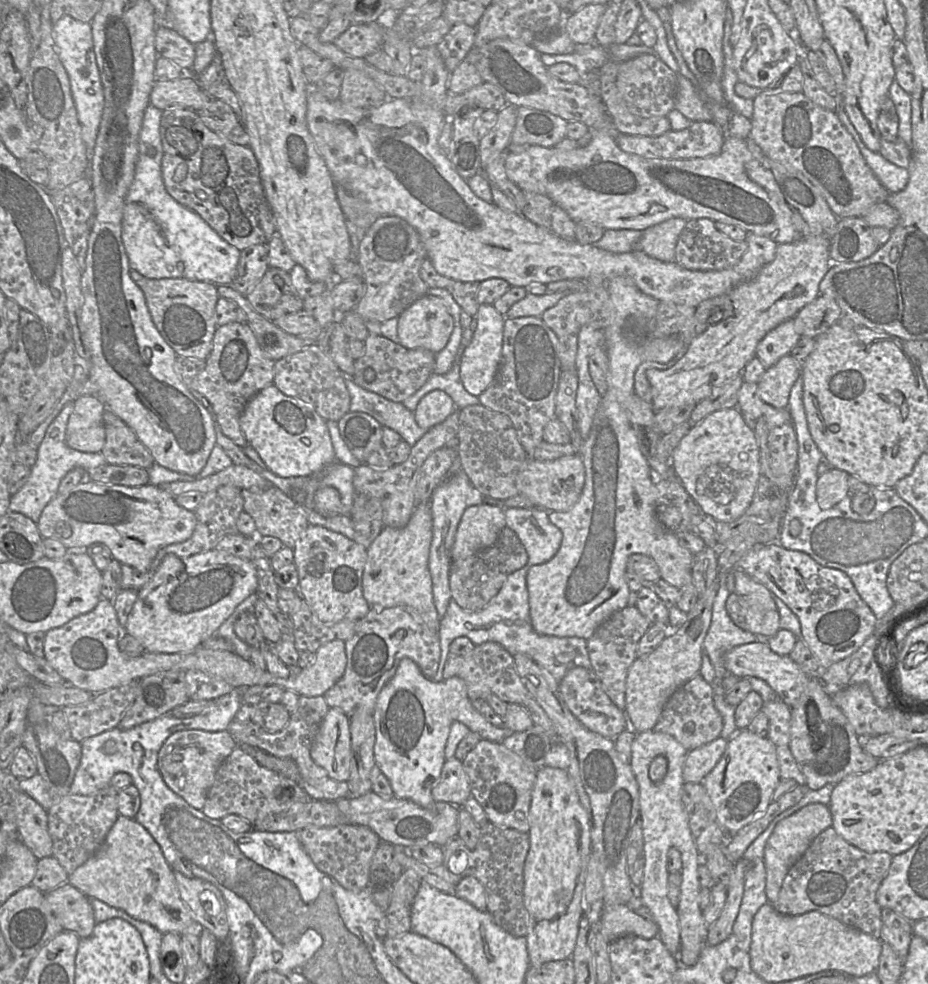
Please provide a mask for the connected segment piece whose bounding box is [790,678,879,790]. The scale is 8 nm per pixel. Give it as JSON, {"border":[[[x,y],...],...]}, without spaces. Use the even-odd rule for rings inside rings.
{"border":[[[811,678],[791,711],[790,747],[809,789],[836,784],[846,776],[868,772],[879,763],[879,759],[863,749],[862,738],[856,734],[819,679]]]}

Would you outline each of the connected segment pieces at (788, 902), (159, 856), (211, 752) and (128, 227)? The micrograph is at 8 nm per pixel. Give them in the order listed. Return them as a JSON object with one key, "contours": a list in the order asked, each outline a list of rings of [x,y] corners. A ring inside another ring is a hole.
{"contours":[[[[829,827],[815,837],[805,853],[790,868],[777,900],[769,903],[784,915],[818,911],[879,938],[882,909],[876,901],[876,893],[892,859],[893,855],[887,852],[869,853],[860,850]]],[[[119,815],[98,851],[70,874],[67,882],[89,898],[99,899],[112,907],[121,909],[133,918],[152,925],[163,934],[169,932],[199,937],[204,930],[183,902],[176,884],[174,870],[166,861],[161,847],[149,831],[135,819]]],[[[181,730],[170,735],[158,752],[158,769],[167,786],[180,795],[192,807],[201,810],[207,800],[221,763],[238,746],[228,730]]],[[[151,104],[144,112],[135,176],[125,199],[122,240],[130,267],[150,279],[185,278],[230,285],[241,250],[221,238],[200,215],[179,204],[165,188],[160,166],[162,112]]]]}

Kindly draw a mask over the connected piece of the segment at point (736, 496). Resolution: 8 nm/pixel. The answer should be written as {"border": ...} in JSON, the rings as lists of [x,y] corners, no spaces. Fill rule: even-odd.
{"border":[[[738,407],[715,411],[693,426],[681,439],[669,462],[701,512],[721,522],[733,522],[745,513],[761,475],[756,435]]]}

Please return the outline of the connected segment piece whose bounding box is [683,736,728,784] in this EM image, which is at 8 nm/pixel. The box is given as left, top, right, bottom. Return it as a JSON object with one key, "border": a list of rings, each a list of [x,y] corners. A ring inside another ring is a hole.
{"border":[[[719,736],[712,742],[689,751],[683,767],[683,780],[701,784],[723,756],[727,742]]]}

